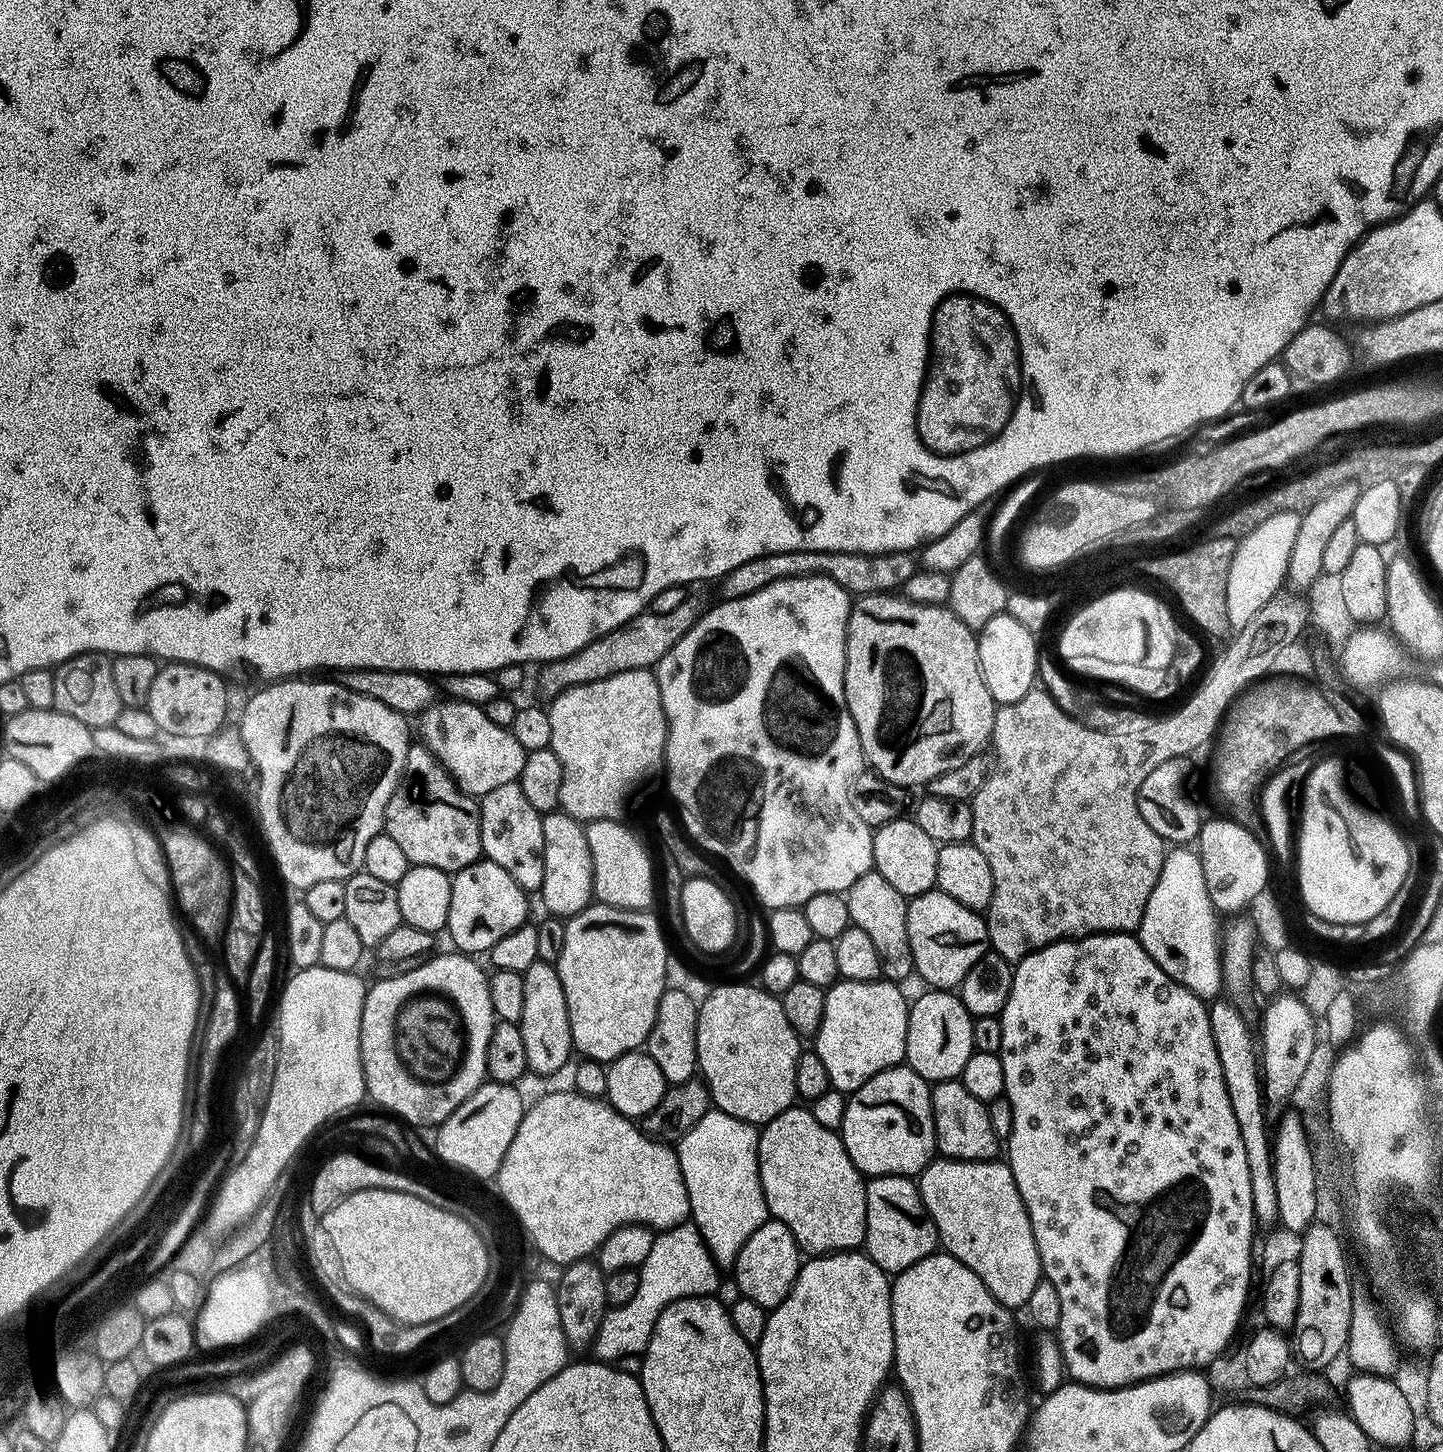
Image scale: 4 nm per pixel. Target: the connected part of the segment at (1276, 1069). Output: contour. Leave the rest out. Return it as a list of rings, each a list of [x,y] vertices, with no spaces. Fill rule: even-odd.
[[[1284,992],[1272,998],[1266,1006],[1262,1018],[1262,1038],[1260,1037],[1262,1087],[1267,1115],[1276,1118],[1289,1105],[1298,1082],[1310,1064],[1318,1033],[1315,1015],[1301,997]]]

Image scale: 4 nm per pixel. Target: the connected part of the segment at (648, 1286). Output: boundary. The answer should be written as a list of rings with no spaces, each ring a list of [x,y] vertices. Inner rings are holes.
[[[688,1222],[679,1224],[677,1228],[661,1231],[657,1235],[646,1262],[640,1265],[638,1271],[640,1274],[640,1285],[634,1294],[634,1298],[628,1304],[613,1307],[600,1321],[600,1331],[596,1333],[594,1349],[596,1348],[597,1354],[600,1355],[597,1357],[601,1361],[620,1362],[616,1360],[622,1359],[623,1356],[639,1357],[644,1349],[648,1347],[654,1326],[658,1322],[662,1310],[666,1310],[666,1306],[670,1306],[675,1300],[681,1300],[687,1296],[706,1296],[717,1291],[715,1288],[718,1265],[708,1252],[699,1230]]]

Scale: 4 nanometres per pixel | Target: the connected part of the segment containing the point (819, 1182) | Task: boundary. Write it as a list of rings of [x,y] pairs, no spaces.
[[[793,1106],[759,1129],[758,1170],[771,1219],[781,1220],[808,1254],[831,1254],[856,1250],[866,1234],[865,1177],[854,1166],[839,1131],[821,1126],[807,1108]]]

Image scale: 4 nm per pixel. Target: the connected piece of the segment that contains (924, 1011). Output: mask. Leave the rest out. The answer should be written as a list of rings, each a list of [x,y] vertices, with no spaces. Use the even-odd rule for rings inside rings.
[[[924,990],[908,1009],[904,1051],[907,1067],[929,1082],[956,1080],[974,1051],[973,1021],[959,995],[948,990]]]

